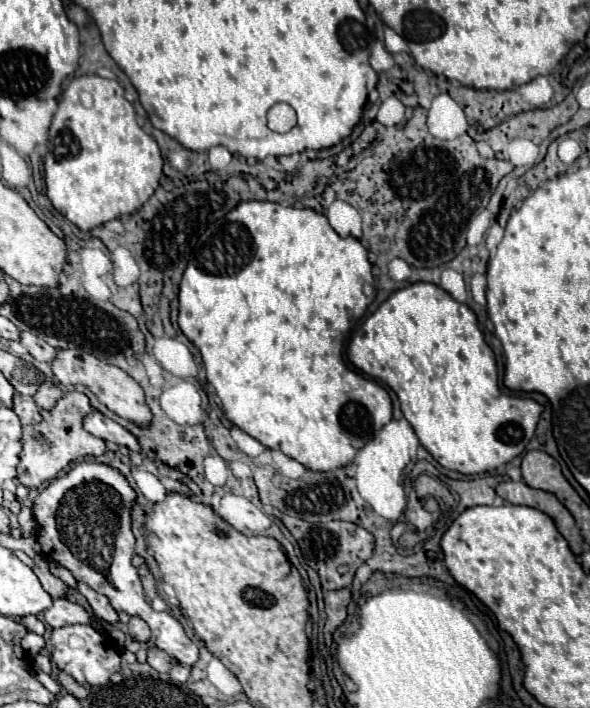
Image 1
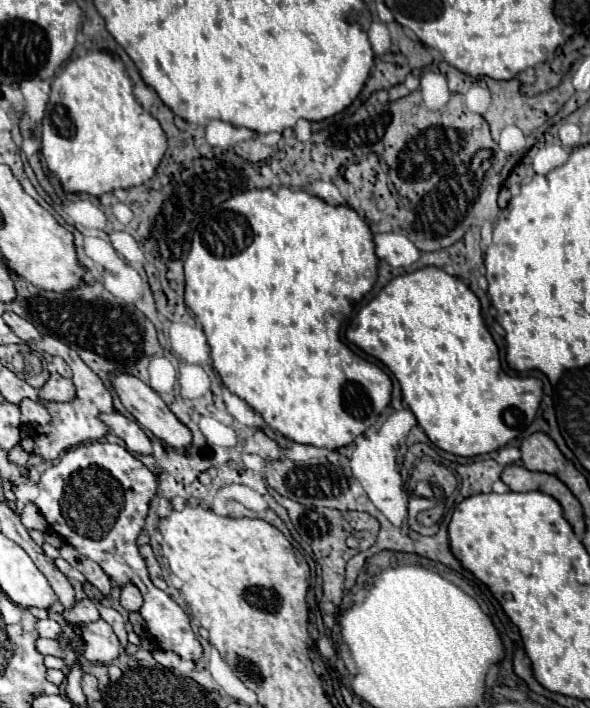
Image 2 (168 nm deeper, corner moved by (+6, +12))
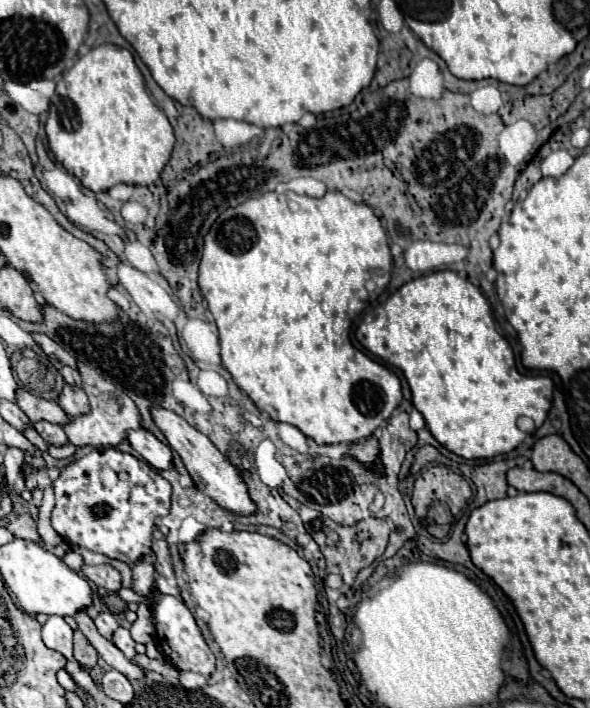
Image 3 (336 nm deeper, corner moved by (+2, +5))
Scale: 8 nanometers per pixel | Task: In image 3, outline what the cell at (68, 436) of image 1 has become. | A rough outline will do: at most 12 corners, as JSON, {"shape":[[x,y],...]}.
{"shape":[[86,363],[76,369],[90,413],[62,425],[74,447],[116,447],[140,413]]}

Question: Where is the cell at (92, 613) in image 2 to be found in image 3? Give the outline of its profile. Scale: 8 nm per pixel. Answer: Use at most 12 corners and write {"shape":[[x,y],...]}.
{"shape":[[110,611],[98,613],[98,633],[110,639],[118,623]]}

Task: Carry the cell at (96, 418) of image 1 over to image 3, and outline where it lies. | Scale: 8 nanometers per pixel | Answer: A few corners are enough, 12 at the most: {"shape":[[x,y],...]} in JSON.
{"shape":[[146,429],[126,441],[154,469],[172,465],[172,449]]}

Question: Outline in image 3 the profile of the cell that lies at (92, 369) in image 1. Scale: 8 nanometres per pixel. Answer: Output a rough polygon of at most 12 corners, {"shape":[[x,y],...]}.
{"shape":[[150,415],[194,485],[218,505],[250,515],[240,473],[180,415]]}

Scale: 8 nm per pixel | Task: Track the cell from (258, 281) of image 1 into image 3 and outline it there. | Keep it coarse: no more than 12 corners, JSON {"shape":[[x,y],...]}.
{"shape":[[264,193],[204,237],[222,367],[318,445],[402,401],[350,343],[368,205]]}

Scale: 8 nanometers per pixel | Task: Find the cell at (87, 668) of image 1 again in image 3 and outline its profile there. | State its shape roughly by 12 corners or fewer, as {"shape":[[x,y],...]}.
{"shape":[[118,627],[112,635],[112,643],[132,659],[134,639],[130,631]]}

